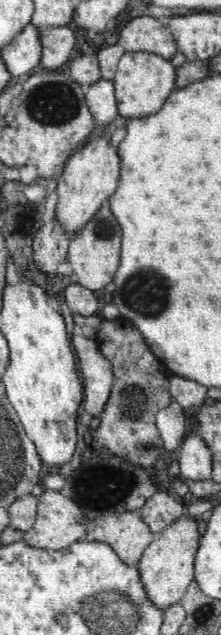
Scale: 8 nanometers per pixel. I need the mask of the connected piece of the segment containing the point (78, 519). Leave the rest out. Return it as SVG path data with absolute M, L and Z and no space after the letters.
M44 490L37 497L37 515L35 523L27 531L24 531L22 542L34 549L59 550L67 548L70 544L84 540L86 536L87 517L80 507L72 501L72 498L55 490Z

